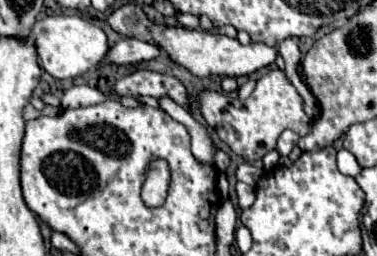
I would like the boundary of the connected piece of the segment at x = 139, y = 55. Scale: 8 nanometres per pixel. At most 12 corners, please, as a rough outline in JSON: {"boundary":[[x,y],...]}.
{"boundary":[[121,38],[107,64],[155,60],[163,50],[139,38]]}

